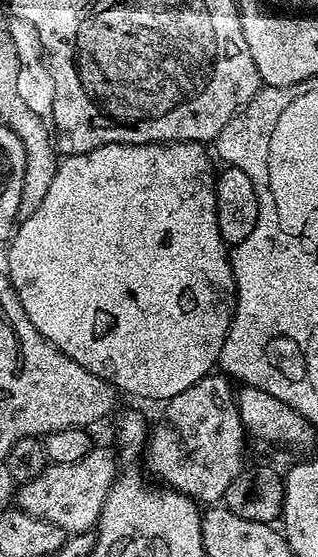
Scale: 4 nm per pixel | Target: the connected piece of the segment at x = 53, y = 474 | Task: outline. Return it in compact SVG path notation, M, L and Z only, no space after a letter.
M91 447L90 452L80 458L80 462L47 463L42 473L32 478L32 482L17 489L17 507L44 522L60 526L67 534L90 532L97 525L98 515L108 498L108 490L119 471L120 464L115 453L113 456L106 448Z

